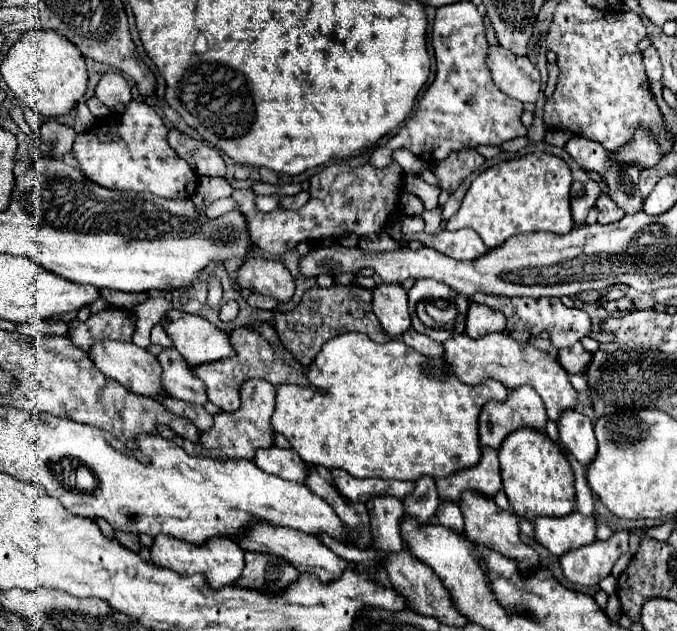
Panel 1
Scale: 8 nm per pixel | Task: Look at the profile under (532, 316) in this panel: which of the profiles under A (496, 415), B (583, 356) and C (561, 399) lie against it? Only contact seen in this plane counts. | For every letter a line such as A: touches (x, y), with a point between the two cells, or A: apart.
A: apart
B: touches (569, 345)
C: touches (515, 339)

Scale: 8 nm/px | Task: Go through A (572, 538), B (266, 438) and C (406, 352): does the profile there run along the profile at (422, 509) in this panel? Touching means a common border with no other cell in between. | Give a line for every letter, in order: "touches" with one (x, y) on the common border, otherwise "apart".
A: apart
B: apart
C: touches (424, 476)

